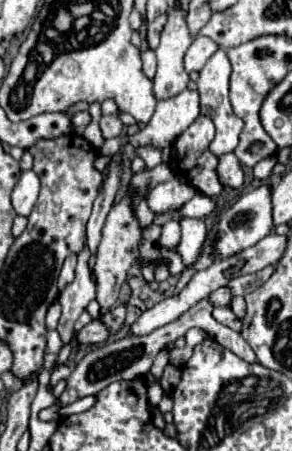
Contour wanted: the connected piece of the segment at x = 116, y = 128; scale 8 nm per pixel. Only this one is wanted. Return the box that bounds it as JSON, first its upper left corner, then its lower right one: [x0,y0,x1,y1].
[100,114,122,140]

